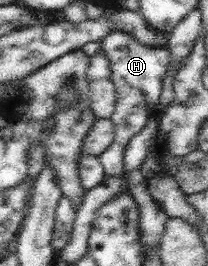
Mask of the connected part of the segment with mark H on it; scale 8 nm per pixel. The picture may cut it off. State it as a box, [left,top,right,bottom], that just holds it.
[98,31,169,178]

